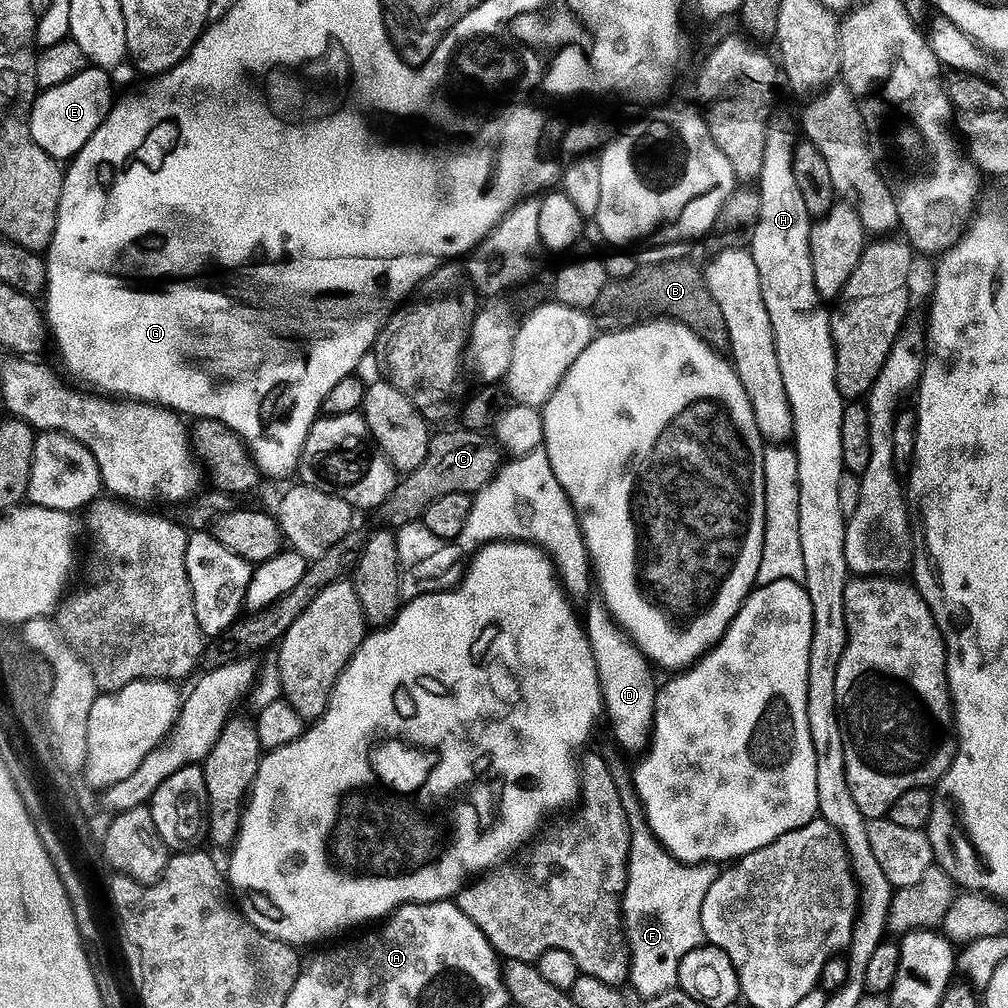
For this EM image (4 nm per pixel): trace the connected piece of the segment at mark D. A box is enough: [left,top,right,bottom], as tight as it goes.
[582,599,658,754]

